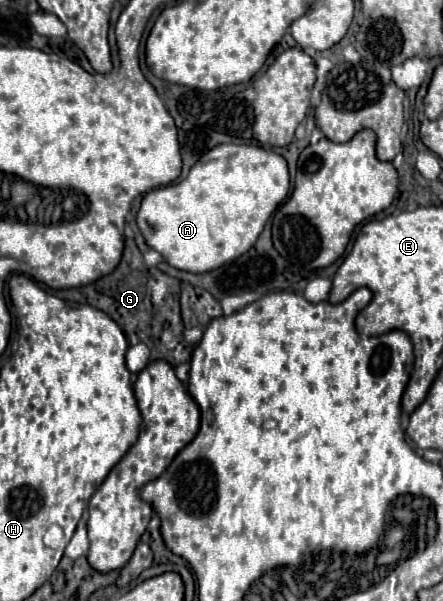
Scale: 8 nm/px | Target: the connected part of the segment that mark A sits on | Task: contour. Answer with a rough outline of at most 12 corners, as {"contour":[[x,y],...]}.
{"contour":[[220,144],[150,190],[146,244],[202,274],[248,252],[286,160]]}

